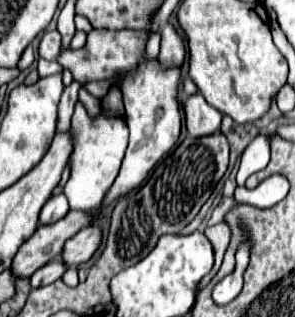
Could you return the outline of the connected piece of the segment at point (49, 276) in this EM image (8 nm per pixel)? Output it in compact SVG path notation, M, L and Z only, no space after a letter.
M55 258L53 262L47 262L43 268L39 268L39 270L29 278L31 288L39 288L39 286L43 286L43 284L51 284L51 282L55 282L57 278L61 278L63 272L65 272L65 266L61 266L61 260Z

